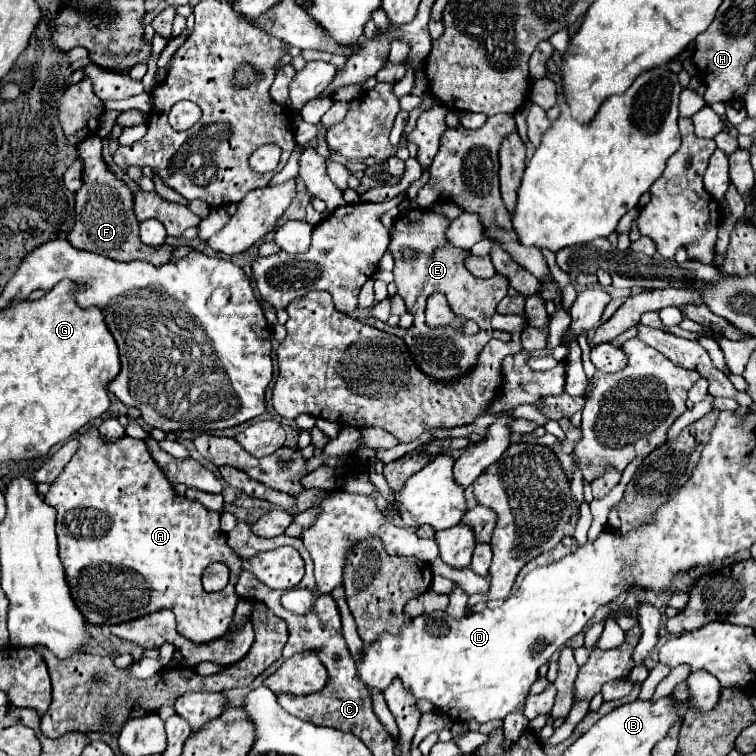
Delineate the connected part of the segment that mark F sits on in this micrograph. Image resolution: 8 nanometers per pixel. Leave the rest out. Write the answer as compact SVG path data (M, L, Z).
M91 135L91 139L83 139L79 143L79 159L83 161L83 185L75 193L75 225L67 233L67 239L73 247L99 253L111 257L115 261L133 261L141 259L153 265L163 265L169 261L173 247L161 245L159 249L147 247L139 239L139 223L133 213L133 193L131 189L119 181L105 165L101 157L103 139Z

